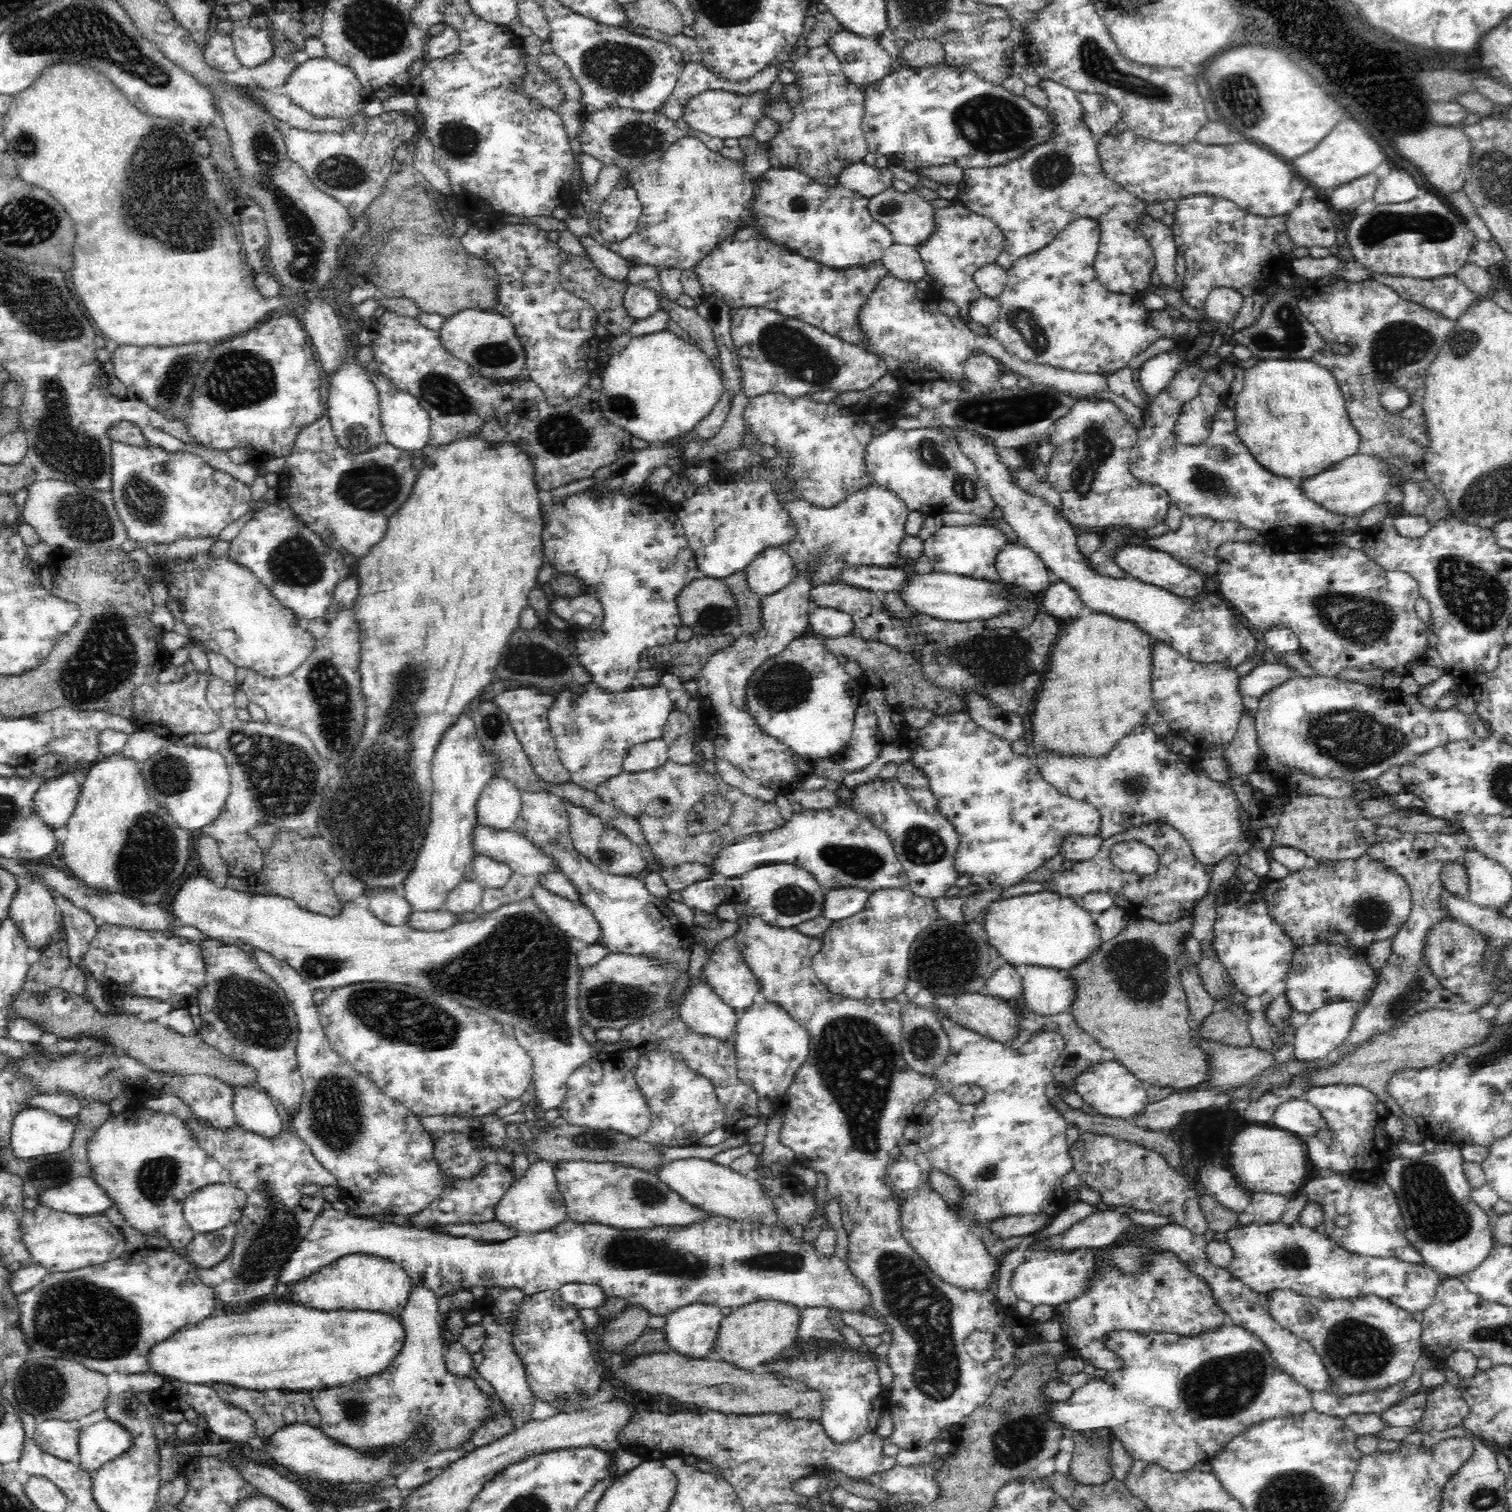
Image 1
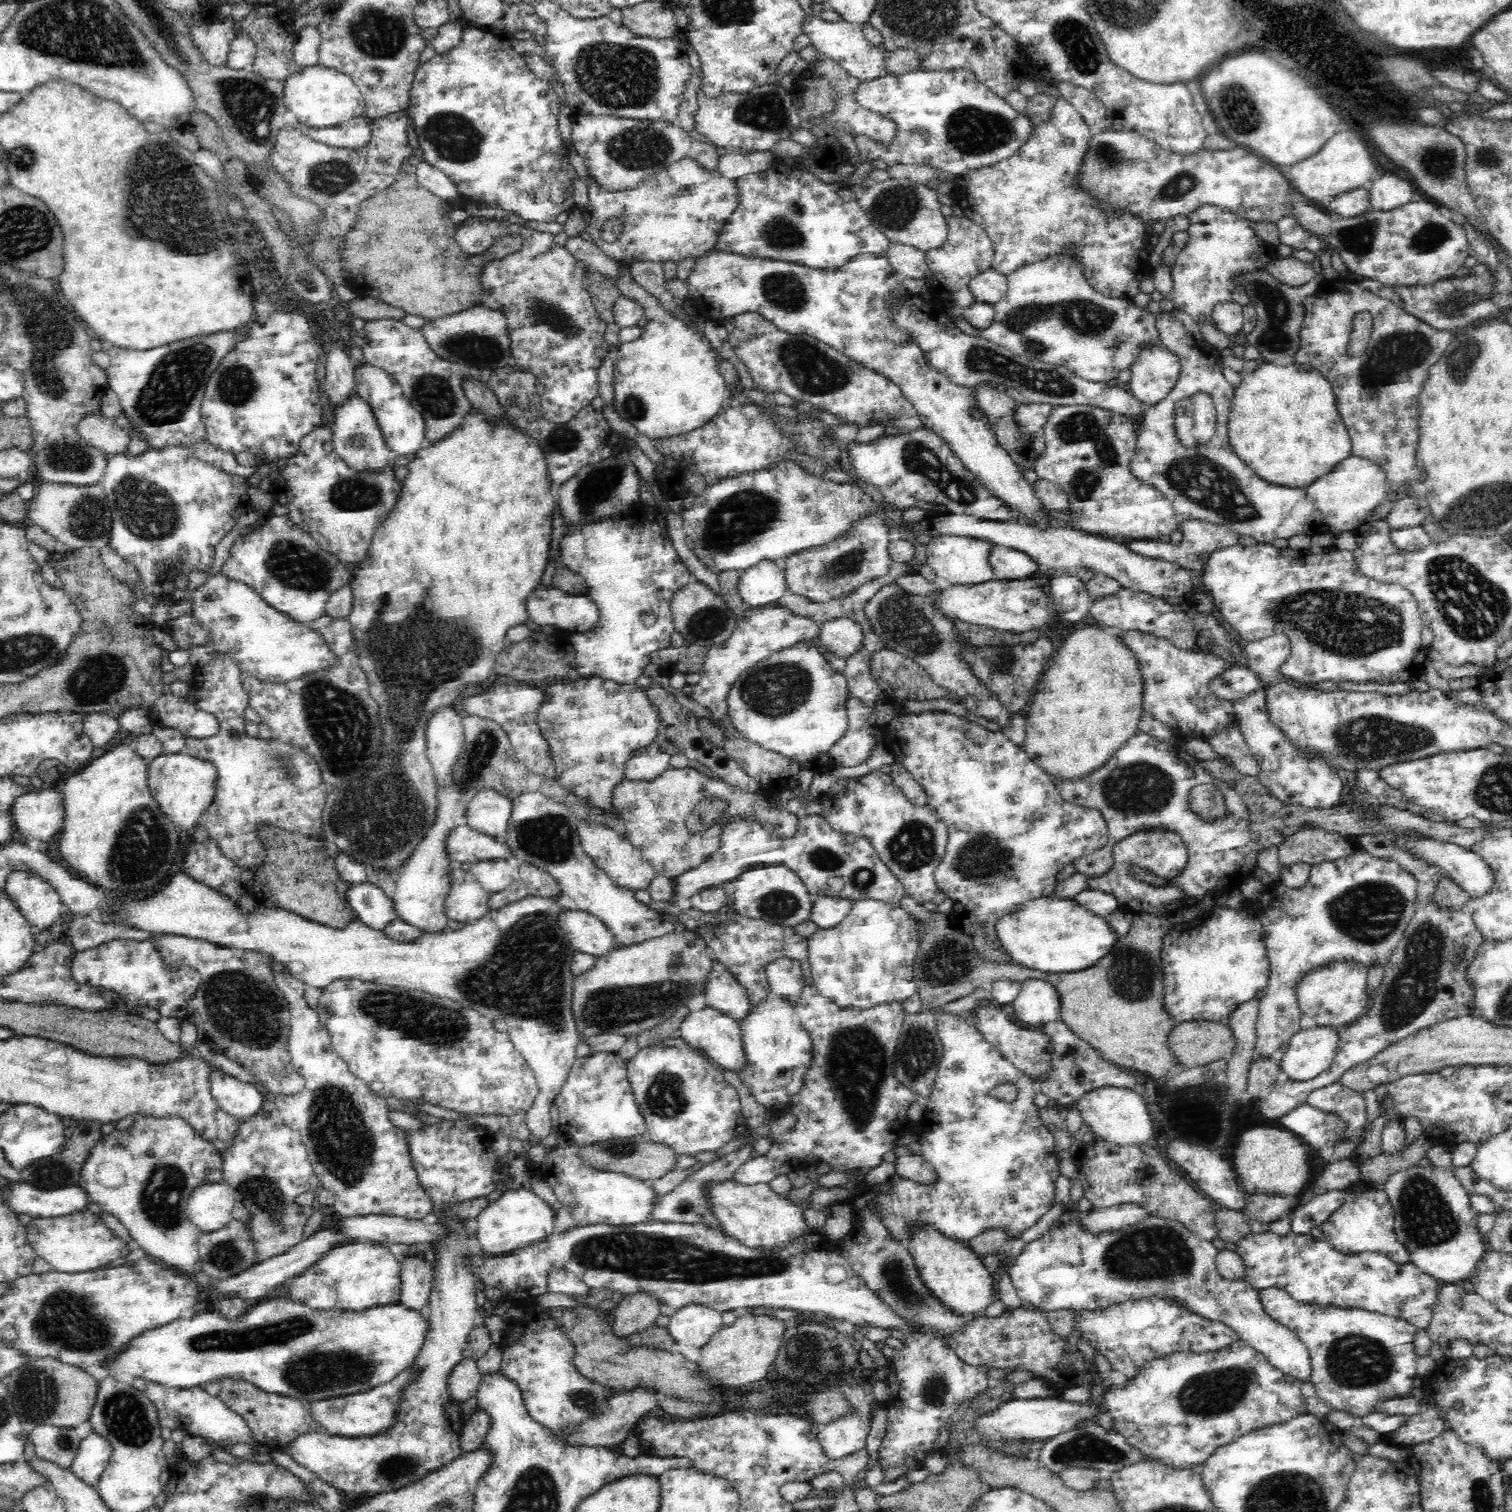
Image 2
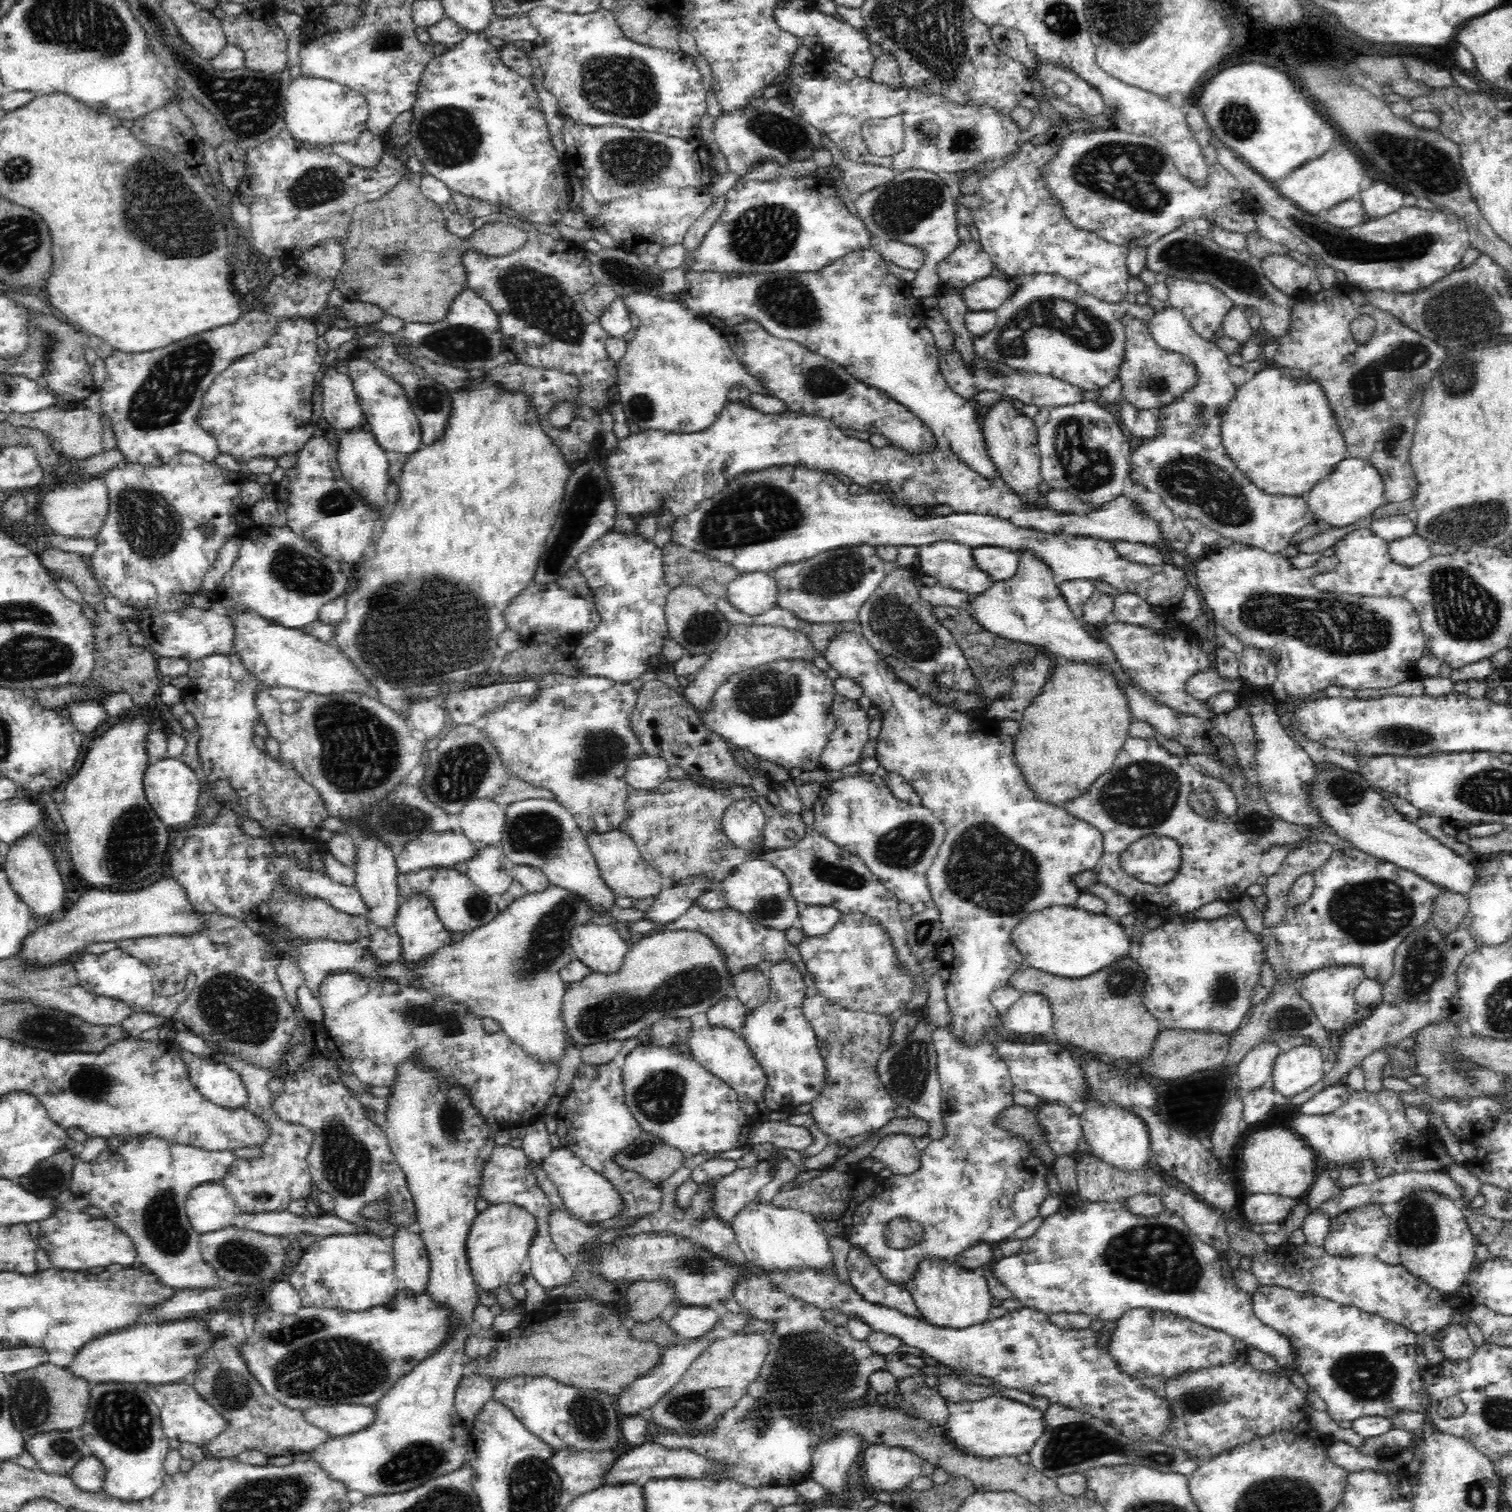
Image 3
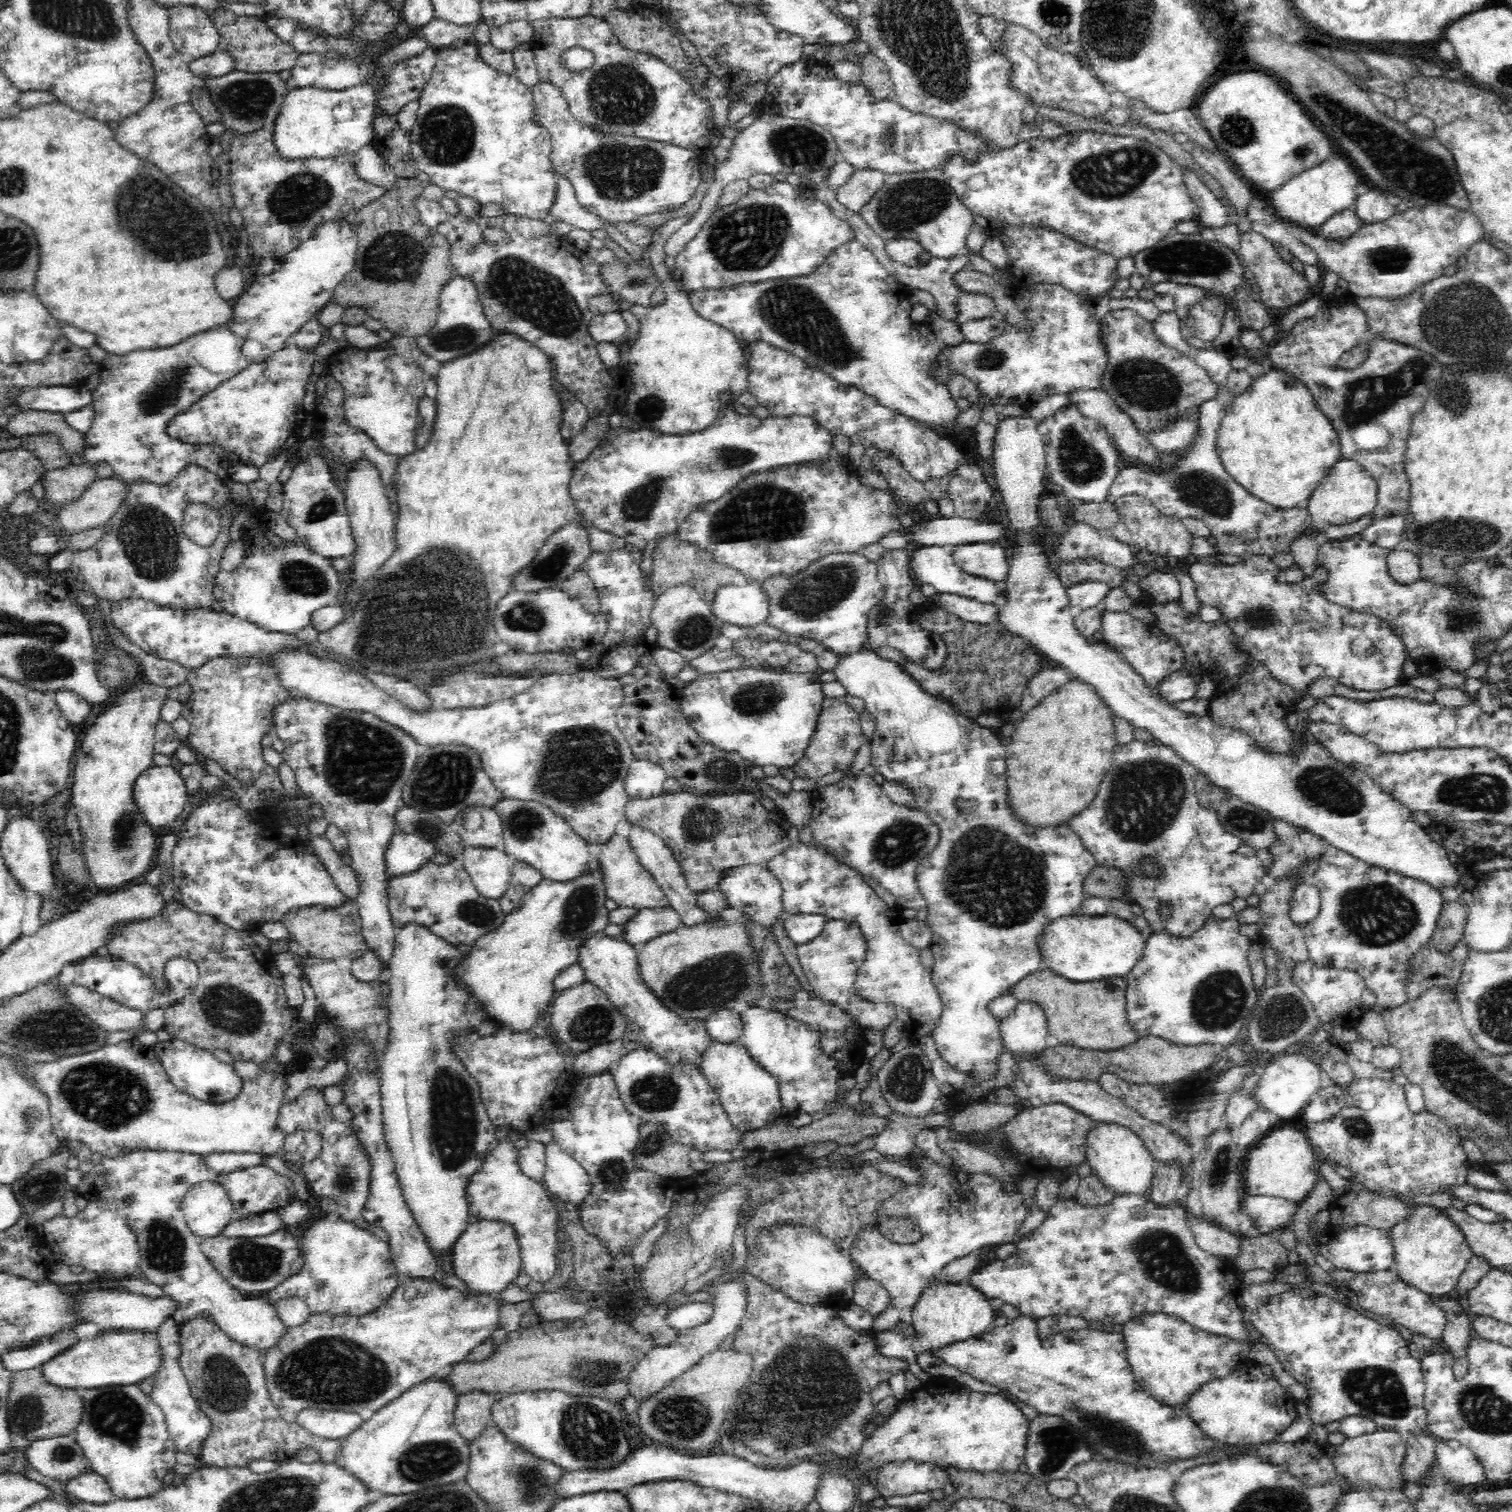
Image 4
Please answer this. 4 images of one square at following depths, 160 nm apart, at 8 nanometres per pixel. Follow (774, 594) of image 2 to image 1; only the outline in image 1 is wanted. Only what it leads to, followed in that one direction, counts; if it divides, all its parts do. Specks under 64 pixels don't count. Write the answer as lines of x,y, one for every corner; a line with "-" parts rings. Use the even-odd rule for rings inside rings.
768,546
745,569
751,590
760,598
788,586
796,576
793,559
783,546

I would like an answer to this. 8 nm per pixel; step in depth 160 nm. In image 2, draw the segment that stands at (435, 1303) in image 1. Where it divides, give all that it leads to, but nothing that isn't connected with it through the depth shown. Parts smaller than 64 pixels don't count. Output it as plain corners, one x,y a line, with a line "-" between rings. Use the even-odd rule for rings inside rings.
402,1260
401,1304
406,1309
426,1315
434,1281
433,1269
423,1260
-
414,1358
394,1378
379,1385
352,1394
312,1401
312,1417
321,1424
324,1433
332,1436
370,1438
370,1436
386,1434
398,1422
402,1400
404,1400
404,1388
416,1382
420,1376
422,1371
418,1369
418,1359

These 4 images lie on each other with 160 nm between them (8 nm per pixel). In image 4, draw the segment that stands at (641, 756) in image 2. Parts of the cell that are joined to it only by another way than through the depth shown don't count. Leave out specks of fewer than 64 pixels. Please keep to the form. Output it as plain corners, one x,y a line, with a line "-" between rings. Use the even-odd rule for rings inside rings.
634,759
625,776
625,789
629,799
654,798
664,793
667,772
660,763

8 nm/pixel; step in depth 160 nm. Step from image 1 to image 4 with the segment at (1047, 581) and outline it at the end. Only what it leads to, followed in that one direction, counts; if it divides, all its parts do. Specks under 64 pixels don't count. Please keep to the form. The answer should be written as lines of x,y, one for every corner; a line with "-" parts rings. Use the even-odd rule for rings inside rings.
978,542
976,545
954,547
953,554
967,574
988,578
999,585
1008,577
1010,564
1001,545

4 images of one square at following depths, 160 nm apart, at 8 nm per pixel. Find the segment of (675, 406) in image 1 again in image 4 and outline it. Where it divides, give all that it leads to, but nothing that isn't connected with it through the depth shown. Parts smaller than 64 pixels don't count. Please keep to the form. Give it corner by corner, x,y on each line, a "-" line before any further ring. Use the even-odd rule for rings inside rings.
675,218
657,227
652,235
652,242
646,248
650,251
650,261
654,271
660,273
665,299
656,306
632,305
630,309
637,314
640,329
632,342
628,354
623,360
628,362
627,370
631,386
623,407
623,413
633,422
638,422
642,429
656,429
664,434
688,434
693,431
706,430
714,424
726,400
748,391
748,369
742,354
741,342
734,333
707,318
702,318
691,305
688,292
670,278
665,265
664,245
668,238
689,218

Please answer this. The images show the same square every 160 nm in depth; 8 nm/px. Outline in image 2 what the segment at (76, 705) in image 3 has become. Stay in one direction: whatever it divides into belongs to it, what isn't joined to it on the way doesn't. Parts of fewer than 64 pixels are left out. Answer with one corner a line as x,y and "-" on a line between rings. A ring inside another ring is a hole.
98,713
84,715
84,731
96,748
112,746
120,734
125,734
117,717

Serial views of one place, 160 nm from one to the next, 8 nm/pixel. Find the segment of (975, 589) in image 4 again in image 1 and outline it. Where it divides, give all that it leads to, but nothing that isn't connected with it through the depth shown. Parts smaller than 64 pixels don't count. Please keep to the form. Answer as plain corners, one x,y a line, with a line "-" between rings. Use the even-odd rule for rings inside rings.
971,524
964,526
942,525
935,534
924,540
924,556
930,559
934,572
960,574
987,582
999,582
997,557
1008,545
1006,534
996,526

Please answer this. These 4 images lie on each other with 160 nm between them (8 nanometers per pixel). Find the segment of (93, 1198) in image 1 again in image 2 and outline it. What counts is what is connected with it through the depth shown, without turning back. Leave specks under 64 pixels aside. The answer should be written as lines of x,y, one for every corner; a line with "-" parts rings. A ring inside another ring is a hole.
10,1181
4,1189
6,1201
18,1214
27,1214
32,1218
66,1216
86,1210
92,1202
90,1193
80,1185
45,1190
34,1188
32,1184
16,1184

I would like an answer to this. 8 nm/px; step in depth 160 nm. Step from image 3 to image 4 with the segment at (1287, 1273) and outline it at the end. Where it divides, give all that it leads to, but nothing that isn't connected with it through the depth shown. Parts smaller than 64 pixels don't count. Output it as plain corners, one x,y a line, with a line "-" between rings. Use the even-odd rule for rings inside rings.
1332,1267
1328,1270
1328,1282
1324,1290
1344,1300
1347,1306
1365,1312
1373,1317
1380,1316
1383,1320
1393,1321
1405,1326
1412,1333
1432,1338
1437,1345
1447,1324
1447,1312
1444,1312
1432,1295
1420,1287
1406,1283
1395,1267
1383,1271
1353,1271
1344,1267

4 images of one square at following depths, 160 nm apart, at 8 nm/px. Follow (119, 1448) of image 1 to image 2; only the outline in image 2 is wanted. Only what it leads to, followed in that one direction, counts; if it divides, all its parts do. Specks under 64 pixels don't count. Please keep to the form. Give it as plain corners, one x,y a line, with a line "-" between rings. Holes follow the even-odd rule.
90,1429
80,1444
71,1464
72,1472
90,1485
96,1485
100,1474
106,1470
110,1458
114,1454
114,1446
108,1437

